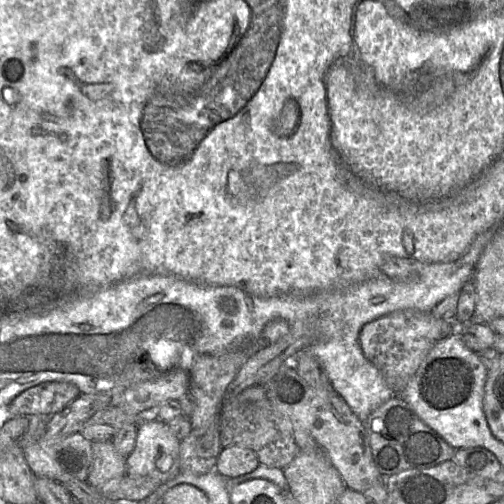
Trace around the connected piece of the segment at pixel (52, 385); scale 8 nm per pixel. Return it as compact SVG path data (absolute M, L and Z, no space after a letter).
M45 382L17 396L7 410L13 417L53 416L80 395L79 389L67 382Z

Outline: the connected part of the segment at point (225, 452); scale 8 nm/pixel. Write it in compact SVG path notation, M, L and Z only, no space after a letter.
M232 445L222 449L214 470L223 478L235 478L254 471L258 466L258 458L251 449Z

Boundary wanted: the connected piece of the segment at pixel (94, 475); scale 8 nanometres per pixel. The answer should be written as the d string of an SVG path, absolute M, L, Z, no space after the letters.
M112 440L92 441L92 443L92 465L87 482L99 490L109 480L126 473L127 457L117 452Z

